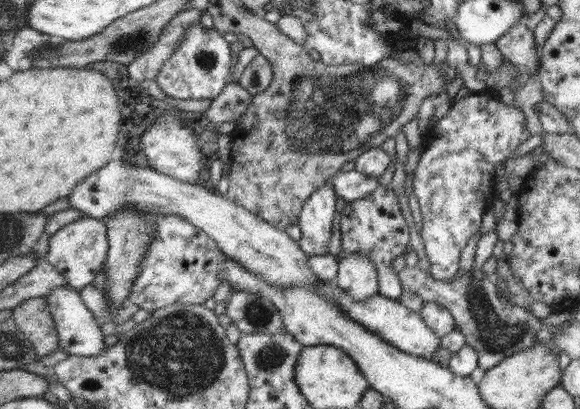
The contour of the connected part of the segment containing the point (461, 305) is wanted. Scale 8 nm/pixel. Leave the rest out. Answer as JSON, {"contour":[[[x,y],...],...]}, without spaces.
{"contour":[[[409,261],[402,270],[397,272],[397,277],[404,290],[410,290],[412,294],[420,297],[423,302],[432,302],[442,306],[450,313],[455,325],[458,326],[459,331],[464,337],[464,344],[476,351],[477,367],[480,368],[480,370],[490,370],[490,368],[496,366],[497,362],[500,362],[500,360],[506,358],[508,355],[534,345],[544,345],[550,351],[550,354],[553,354],[553,357],[559,360],[554,341],[538,342],[535,339],[535,332],[542,325],[548,324],[542,323],[537,317],[534,317],[534,315],[530,313],[528,306],[516,307],[512,305],[506,297],[502,297],[496,290],[495,282],[493,282],[495,279],[493,274],[486,276],[482,274],[481,269],[474,269],[474,271],[467,271],[462,274],[459,279],[454,279],[454,281],[452,279],[434,280],[429,273],[418,269],[417,266],[414,266],[412,262]]]}

